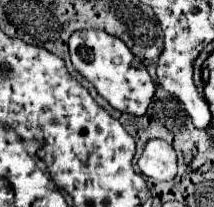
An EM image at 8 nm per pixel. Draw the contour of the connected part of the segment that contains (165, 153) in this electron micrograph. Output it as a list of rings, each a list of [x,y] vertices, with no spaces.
[[[152,138],[146,142],[144,152],[138,158],[138,168],[144,176],[172,180],[176,176],[176,152],[168,142]]]

